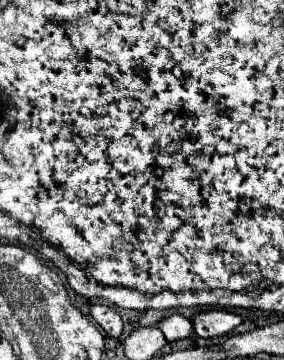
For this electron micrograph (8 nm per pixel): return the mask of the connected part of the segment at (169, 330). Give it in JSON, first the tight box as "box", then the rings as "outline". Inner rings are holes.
{"box":[158,315,194,341],"outline":[[[168,315],[158,323],[158,329],[164,333],[164,337],[168,341],[176,341],[176,339],[184,339],[190,337],[194,333],[190,319],[182,317],[182,315]]]}

